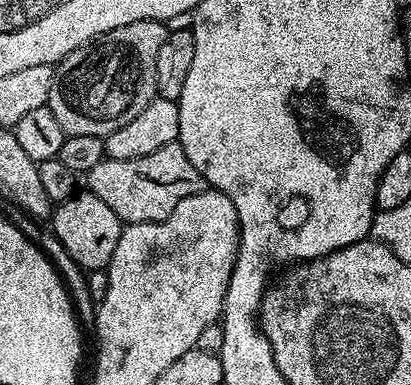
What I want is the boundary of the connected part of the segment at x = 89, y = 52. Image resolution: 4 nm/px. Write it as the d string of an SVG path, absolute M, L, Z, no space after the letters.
M162 20L129 22L129 26L117 26L117 30L109 30L59 61L55 68L53 86L49 90L47 107L53 118L61 122L64 133L68 136L97 134L106 138L113 130L125 126L125 122L133 122L133 118L137 118L137 114L141 114L141 110L145 110L145 106L149 106L149 102L157 95L157 50L161 50L167 34L167 27Z

